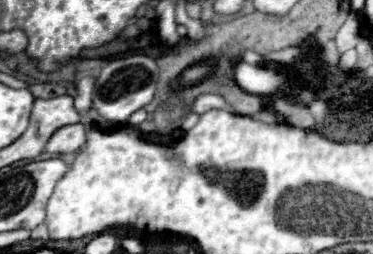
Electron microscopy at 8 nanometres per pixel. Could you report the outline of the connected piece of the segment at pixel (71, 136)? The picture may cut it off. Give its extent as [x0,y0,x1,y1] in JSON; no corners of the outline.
[46,124,86,154]

